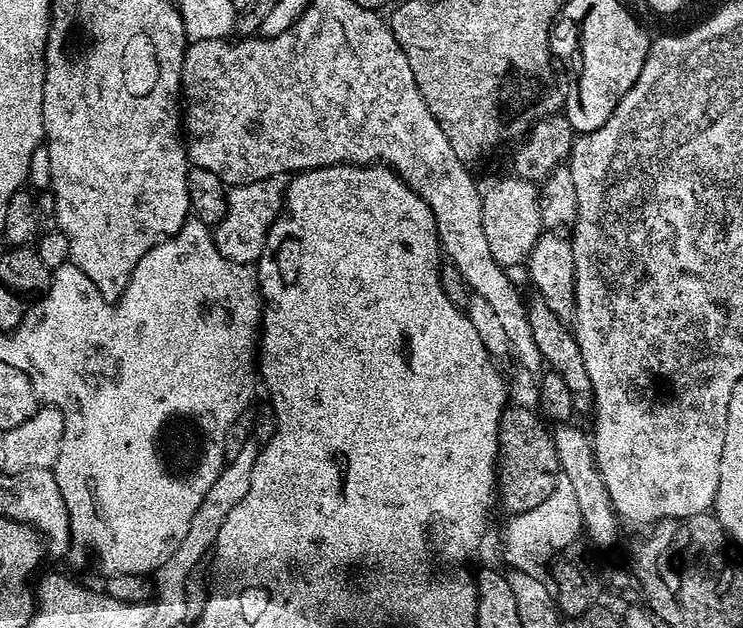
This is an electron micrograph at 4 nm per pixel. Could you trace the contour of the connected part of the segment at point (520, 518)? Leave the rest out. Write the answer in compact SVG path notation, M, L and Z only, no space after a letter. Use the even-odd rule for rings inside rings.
M563 474L557 475L555 479L553 490L538 506L509 519L508 530L504 534L504 556L517 572L529 573L532 567L539 566L542 560L540 555L550 556L570 543L576 535L581 535L580 511L574 498L573 487ZM514 548L522 548L525 551L522 554Z

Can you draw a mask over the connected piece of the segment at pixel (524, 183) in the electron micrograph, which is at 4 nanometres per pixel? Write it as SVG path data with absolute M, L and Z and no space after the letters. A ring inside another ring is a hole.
M509 174L505 180L496 180L482 192L484 213L482 222L486 230L486 242L494 262L506 270L523 265L532 252L534 242L540 237L540 205L542 203L537 185L530 180L522 180L515 174Z

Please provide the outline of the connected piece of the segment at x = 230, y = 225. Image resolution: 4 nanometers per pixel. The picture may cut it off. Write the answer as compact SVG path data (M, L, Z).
M287 175L271 176L249 184L234 184L228 188L226 214L214 228L216 246L222 255L244 264L255 265L259 261L264 252L268 231L284 208L284 198L288 195L288 182Z

